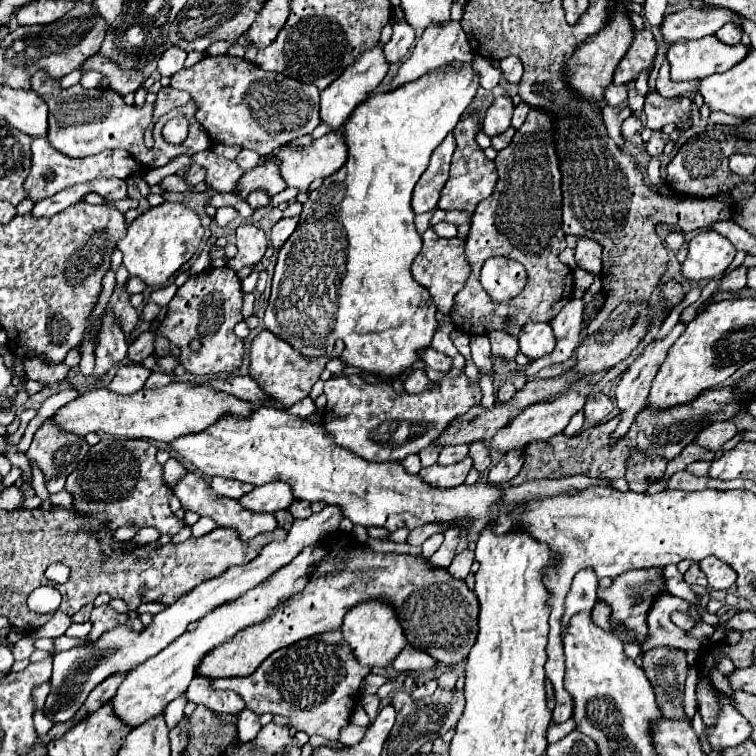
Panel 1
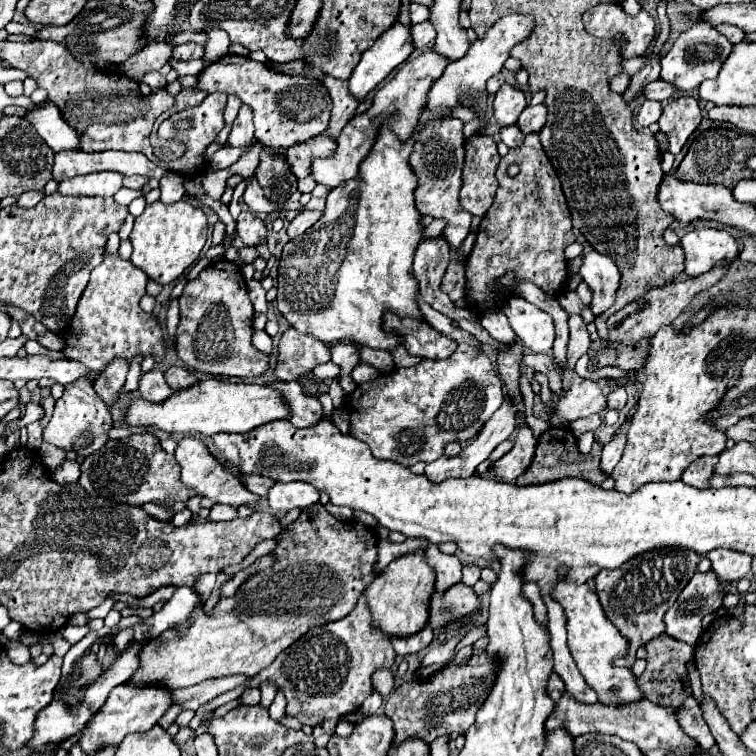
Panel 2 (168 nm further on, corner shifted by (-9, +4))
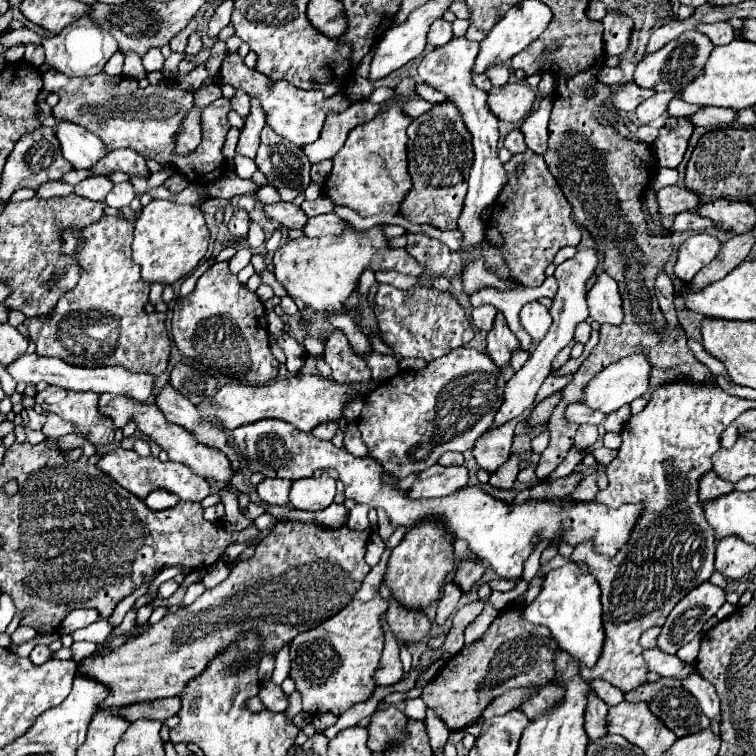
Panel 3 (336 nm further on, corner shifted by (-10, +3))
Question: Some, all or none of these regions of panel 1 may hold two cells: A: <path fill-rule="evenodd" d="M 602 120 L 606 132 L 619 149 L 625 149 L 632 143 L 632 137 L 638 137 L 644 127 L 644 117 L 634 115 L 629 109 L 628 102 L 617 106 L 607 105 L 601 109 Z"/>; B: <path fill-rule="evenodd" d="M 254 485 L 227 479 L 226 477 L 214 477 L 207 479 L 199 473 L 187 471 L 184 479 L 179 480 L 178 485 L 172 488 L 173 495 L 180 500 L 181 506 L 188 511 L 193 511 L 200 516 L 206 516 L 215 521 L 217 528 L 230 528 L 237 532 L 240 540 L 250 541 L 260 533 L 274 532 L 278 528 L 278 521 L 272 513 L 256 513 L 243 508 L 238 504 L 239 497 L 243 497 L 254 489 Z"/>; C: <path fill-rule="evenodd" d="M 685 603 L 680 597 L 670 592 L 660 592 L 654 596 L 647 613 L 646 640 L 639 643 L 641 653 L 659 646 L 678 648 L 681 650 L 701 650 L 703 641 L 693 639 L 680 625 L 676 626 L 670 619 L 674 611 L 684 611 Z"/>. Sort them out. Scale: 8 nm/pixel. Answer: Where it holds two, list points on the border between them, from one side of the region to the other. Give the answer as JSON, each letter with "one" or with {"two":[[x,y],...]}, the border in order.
{"A":{"two":[[633,114],[630,114],[620,126],[620,135],[628,144]]},"B":{"two":[[209,479],[209,486],[214,492],[237,500]]},"C":"one"}

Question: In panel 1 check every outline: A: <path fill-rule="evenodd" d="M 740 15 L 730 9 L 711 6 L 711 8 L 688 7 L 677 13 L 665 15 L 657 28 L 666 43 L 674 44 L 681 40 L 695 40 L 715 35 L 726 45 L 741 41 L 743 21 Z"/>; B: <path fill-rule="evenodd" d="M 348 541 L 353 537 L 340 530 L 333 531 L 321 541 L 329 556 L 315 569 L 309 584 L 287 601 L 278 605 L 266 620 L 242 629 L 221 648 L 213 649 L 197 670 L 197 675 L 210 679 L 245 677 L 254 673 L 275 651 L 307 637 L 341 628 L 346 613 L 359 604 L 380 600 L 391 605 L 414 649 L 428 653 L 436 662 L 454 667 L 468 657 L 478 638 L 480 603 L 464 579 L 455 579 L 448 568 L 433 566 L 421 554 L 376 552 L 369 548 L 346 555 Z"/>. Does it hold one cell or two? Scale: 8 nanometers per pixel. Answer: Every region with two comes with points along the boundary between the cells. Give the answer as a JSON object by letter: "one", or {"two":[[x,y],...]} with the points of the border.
{"A":{"two":[[741,25],[733,21],[727,21],[715,34]]},"B":"one"}

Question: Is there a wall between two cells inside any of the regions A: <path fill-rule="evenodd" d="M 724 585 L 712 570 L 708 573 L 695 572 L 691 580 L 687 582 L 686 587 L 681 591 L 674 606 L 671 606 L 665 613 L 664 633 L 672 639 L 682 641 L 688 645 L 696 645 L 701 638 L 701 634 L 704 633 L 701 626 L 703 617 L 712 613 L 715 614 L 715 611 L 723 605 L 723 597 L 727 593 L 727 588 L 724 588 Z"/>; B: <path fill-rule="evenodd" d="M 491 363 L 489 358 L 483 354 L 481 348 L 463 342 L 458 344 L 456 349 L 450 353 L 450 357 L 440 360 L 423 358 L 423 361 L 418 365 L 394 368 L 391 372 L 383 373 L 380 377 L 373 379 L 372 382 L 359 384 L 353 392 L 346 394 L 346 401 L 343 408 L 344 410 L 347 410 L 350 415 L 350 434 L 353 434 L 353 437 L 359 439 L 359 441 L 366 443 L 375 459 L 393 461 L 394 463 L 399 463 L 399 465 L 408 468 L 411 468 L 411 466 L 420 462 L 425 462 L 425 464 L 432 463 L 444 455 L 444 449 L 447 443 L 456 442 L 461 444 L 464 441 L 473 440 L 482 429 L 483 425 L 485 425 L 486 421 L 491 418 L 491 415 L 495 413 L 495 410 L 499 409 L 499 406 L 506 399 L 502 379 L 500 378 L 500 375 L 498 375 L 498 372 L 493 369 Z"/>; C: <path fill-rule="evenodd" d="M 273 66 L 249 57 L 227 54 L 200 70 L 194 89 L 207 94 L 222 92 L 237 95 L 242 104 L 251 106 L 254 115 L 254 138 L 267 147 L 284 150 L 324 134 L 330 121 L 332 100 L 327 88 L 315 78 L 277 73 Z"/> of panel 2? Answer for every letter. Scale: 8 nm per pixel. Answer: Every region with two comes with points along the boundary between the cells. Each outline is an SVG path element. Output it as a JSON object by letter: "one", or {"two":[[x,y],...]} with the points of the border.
{"A":"one","B":"one","C":"one"}

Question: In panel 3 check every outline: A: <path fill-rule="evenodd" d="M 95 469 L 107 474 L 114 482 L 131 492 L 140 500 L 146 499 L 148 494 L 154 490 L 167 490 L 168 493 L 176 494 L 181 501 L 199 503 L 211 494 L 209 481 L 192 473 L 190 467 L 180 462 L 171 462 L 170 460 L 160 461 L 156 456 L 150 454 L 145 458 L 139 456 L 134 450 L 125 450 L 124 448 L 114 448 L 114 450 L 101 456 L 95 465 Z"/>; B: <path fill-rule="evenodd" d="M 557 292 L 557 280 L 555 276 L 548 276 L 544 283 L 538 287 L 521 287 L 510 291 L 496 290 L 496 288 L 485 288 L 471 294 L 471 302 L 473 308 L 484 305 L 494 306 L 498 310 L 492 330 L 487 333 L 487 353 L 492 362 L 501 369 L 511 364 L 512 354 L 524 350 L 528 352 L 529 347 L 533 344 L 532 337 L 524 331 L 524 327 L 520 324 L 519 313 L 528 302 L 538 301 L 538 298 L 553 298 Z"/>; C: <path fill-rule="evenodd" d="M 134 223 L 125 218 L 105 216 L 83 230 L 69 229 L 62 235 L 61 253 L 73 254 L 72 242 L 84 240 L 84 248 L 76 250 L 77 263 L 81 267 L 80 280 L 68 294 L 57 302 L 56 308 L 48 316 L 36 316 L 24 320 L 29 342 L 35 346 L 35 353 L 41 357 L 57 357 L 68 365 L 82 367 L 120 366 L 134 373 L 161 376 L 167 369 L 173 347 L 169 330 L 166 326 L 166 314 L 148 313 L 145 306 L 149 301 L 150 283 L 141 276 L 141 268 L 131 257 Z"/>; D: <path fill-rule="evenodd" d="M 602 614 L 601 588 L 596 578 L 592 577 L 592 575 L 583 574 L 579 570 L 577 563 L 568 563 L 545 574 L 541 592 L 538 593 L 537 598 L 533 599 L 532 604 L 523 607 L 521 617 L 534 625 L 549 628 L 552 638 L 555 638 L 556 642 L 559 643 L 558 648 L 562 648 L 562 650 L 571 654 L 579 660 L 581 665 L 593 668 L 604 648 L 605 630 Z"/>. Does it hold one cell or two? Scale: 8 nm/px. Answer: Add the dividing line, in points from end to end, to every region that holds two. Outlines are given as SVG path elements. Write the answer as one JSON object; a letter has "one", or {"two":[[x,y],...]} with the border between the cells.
{"A":"one","B":{"two":[[498,311],[504,317],[507,326],[519,341],[522,349]]},"C":"one","D":"one"}

